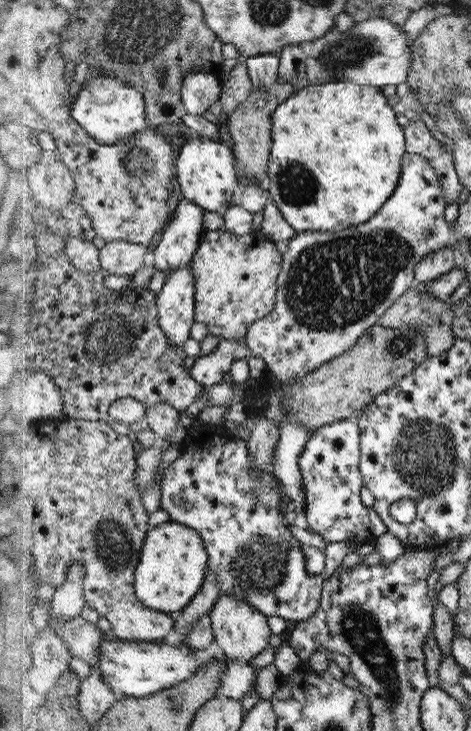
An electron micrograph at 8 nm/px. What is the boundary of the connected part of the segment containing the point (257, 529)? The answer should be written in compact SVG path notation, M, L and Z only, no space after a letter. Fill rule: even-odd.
M198 418L198 423L194 425L193 430L189 431L189 436L182 445L183 452L181 457L166 469L166 480L162 482L162 508L169 513L170 520L194 527L195 530L201 532L209 551L209 564L211 565L209 573L215 573L217 575L217 580L220 581L220 588L222 588L222 595L237 597L249 603L258 611L261 611L262 614L266 614L267 617L278 616L278 618L283 618L285 621L289 620L294 623L308 620L308 618L314 617L321 607L320 592L322 592L323 577L310 576L310 574L308 574L308 563L306 554L303 553L303 548L301 548L302 543L295 540L292 532L285 527L287 526L288 520L285 520L284 517L291 515L289 510L284 512L280 507L282 506L282 502L284 502L284 496L280 493L280 480L274 476L273 472L260 471L260 469L254 465L254 461L252 461L252 457L250 457L250 445L248 444L249 441L242 440L240 437L236 437L233 432L229 432L223 423L220 425L212 425ZM204 434L206 434L206 436L212 434L212 442L197 444L197 438L204 436Z

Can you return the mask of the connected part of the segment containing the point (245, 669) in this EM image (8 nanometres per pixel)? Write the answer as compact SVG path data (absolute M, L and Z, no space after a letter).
M232 661L220 682L218 697L241 700L258 686L259 671L248 662Z

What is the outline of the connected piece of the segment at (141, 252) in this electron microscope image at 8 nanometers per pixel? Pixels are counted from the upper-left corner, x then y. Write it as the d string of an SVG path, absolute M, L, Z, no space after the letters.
M125 240L109 242L101 249L103 268L108 273L134 276L144 268L144 258L151 248Z

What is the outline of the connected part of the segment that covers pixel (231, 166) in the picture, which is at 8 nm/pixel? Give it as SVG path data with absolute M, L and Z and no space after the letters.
M194 133L180 150L178 159L178 176L182 194L193 200L208 211L224 211L230 207L232 196L240 186L238 178L237 153L234 148L226 146L221 141L214 141L210 137L199 136Z

